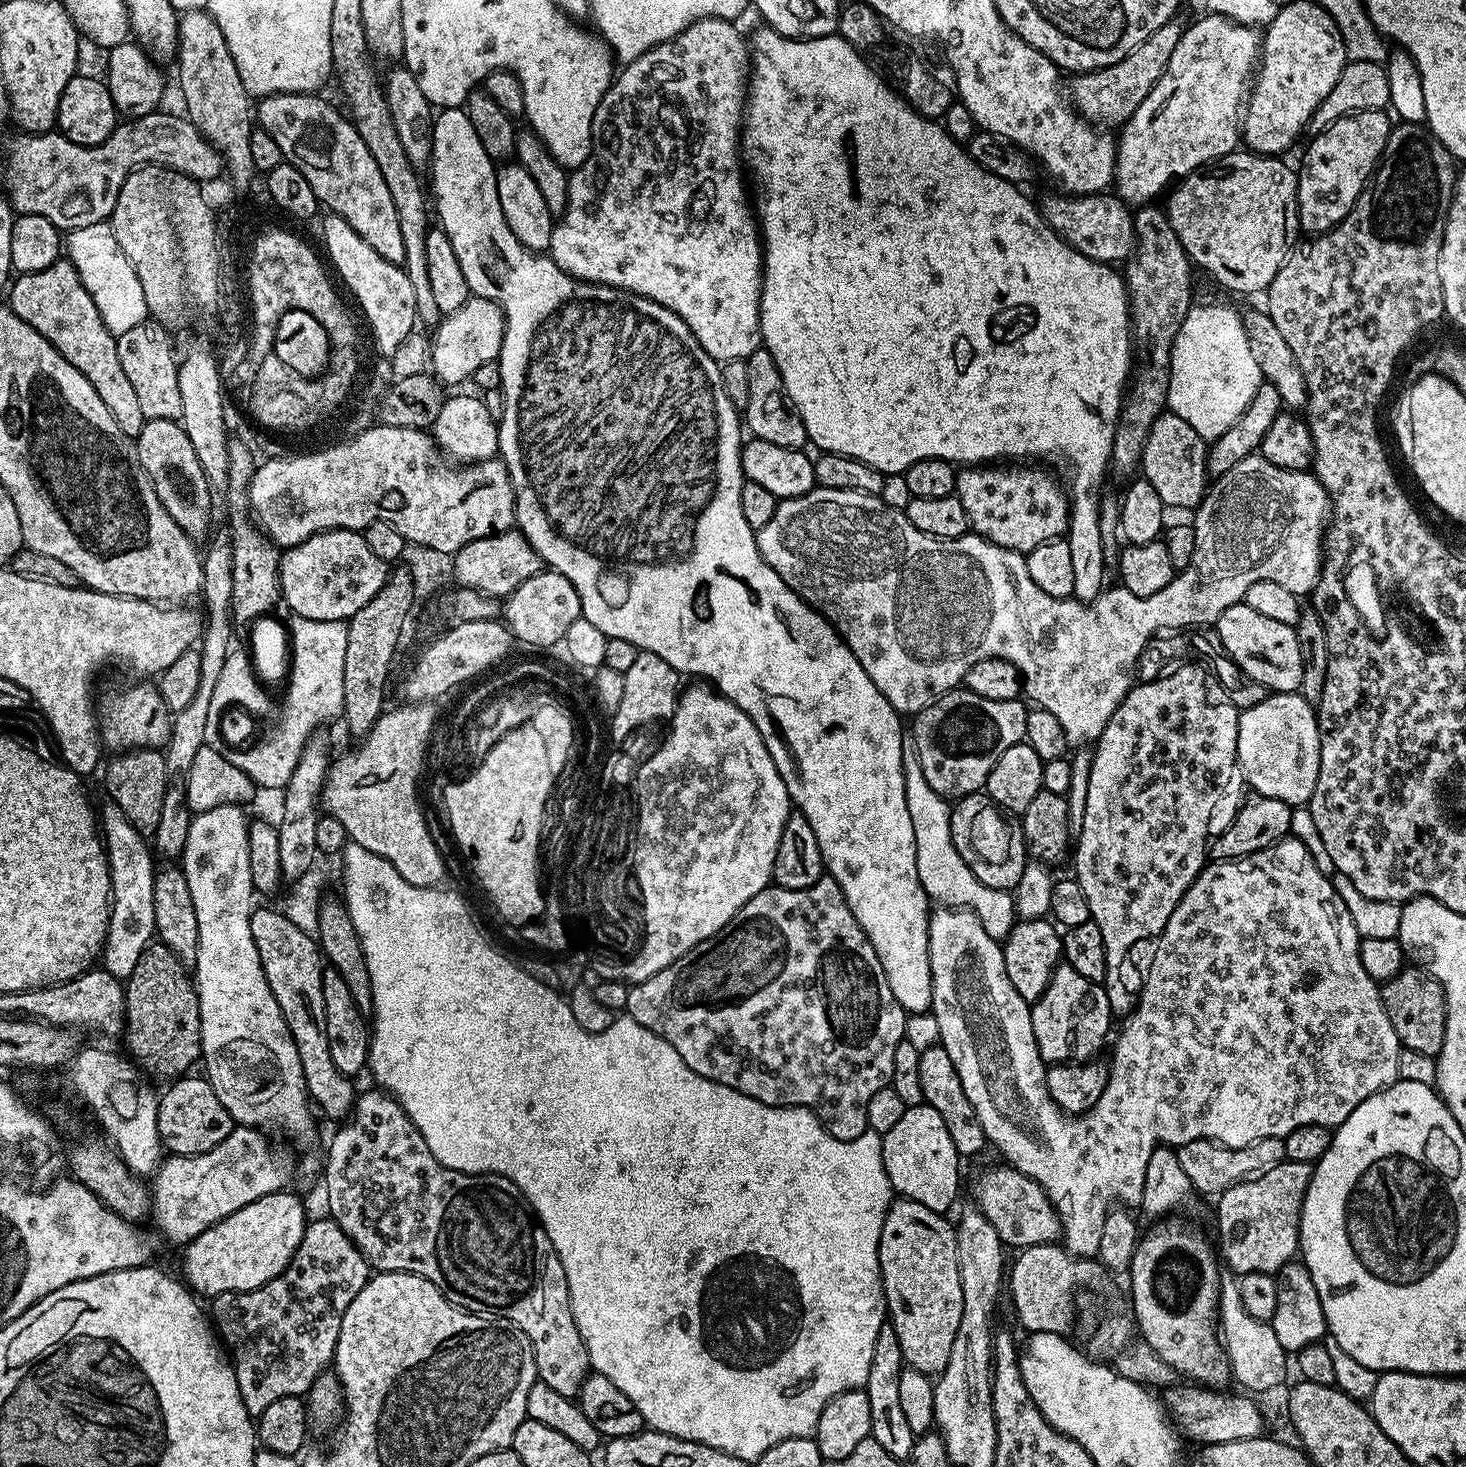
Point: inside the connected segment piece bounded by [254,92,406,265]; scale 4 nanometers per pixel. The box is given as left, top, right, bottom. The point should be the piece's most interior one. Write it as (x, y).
(325, 146)

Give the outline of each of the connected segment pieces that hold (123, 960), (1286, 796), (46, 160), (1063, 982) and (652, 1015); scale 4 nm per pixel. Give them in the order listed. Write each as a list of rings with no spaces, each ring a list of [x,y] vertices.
[[[111,802],[105,805],[104,809],[99,809],[98,824],[102,829],[102,839],[108,853],[108,869],[112,875],[112,899],[108,914],[108,936],[104,940],[102,953],[102,967],[104,971],[114,974],[117,980],[124,982],[134,974],[134,966],[138,966],[138,958],[142,958],[145,948],[153,943],[157,935],[154,916],[154,884],[158,868],[157,865],[152,865],[154,852],[149,841],[141,832],[134,830],[130,818],[122,814],[118,805]]]
[[[1294,692],[1268,694],[1264,701],[1240,712],[1238,722],[1238,756],[1240,770],[1253,793],[1266,798],[1278,798],[1293,806],[1307,805],[1314,794],[1320,769],[1320,728],[1316,724],[1316,708]]]
[[[157,110],[125,119],[98,146],[78,146],[59,131],[16,134],[4,156],[4,188],[9,204],[20,214],[50,218],[61,230],[73,230],[102,223],[111,217],[122,182],[135,168],[159,164],[181,172],[191,180],[205,182],[222,172],[222,156],[192,121],[183,115]]]
[[[1056,965],[1046,990],[1031,1005],[1034,1038],[1045,1065],[1087,1062],[1097,1055],[1112,1028],[1114,1015],[1103,984],[1082,978],[1074,966]]]
[[[823,875],[814,886],[802,890],[790,890],[779,886],[763,888],[722,930],[718,930],[710,938],[698,942],[682,958],[675,960],[666,970],[658,970],[654,978],[646,978],[646,982],[631,985],[628,989],[627,1015],[634,1018],[646,1030],[650,1030],[655,1036],[662,1037],[678,1054],[682,1054],[682,1062],[694,1070],[694,1074],[702,1074],[702,1078],[710,1078],[722,1086],[730,1086],[758,1102],[766,1102],[770,1106],[779,1108],[808,1108],[808,1102],[822,1102],[822,1106],[838,1108],[832,1110],[832,1124],[828,1131],[831,1136],[839,1140],[853,1140],[858,1134],[869,1131],[866,1118],[866,1105],[878,1090],[882,1090],[892,1079],[894,1070],[894,1050],[898,1042],[905,1039],[904,1019],[906,1013],[904,1007],[894,998],[894,990],[890,990],[890,982],[882,970],[882,962],[878,962],[878,954],[874,946],[866,938],[862,926],[854,918],[838,882],[830,875]]]

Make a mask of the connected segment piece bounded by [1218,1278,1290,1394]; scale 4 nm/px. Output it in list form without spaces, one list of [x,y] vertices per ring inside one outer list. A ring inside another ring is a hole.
[[[1232,1278],[1230,1280],[1225,1279],[1220,1285],[1218,1332],[1222,1337],[1224,1353],[1228,1356],[1228,1364],[1232,1367],[1235,1383],[1238,1382],[1244,1387],[1241,1389],[1247,1390],[1252,1394],[1268,1392],[1271,1388],[1278,1387],[1287,1378],[1288,1360],[1290,1360],[1289,1353],[1285,1352],[1284,1347],[1278,1342],[1278,1338],[1274,1335],[1274,1330],[1269,1321],[1250,1318],[1250,1314],[1246,1314],[1246,1310],[1242,1310],[1242,1298],[1238,1298],[1238,1286],[1236,1285],[1236,1280]]]

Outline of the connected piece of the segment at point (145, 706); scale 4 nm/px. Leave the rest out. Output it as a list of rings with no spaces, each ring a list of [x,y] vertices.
[[[136,682],[125,692],[116,692],[98,704],[98,727],[100,742],[105,749],[113,748],[119,754],[141,748],[163,749],[172,735],[173,713],[162,698],[159,687],[152,682]]]

